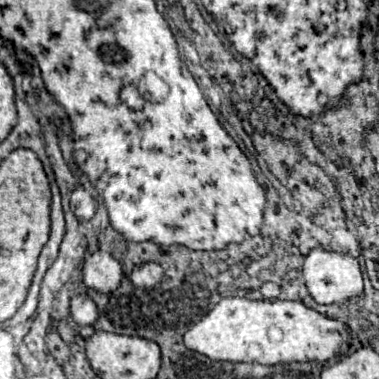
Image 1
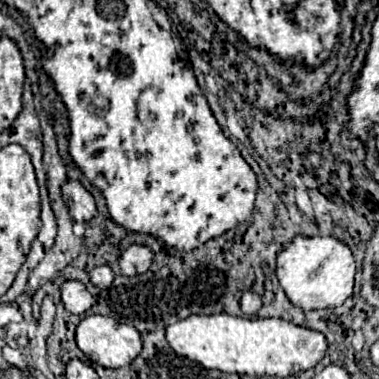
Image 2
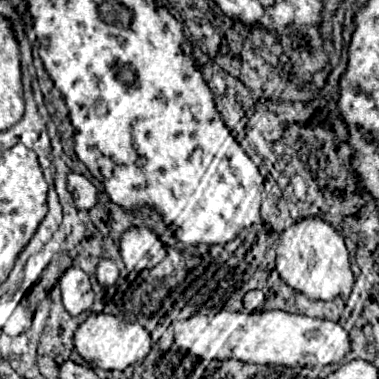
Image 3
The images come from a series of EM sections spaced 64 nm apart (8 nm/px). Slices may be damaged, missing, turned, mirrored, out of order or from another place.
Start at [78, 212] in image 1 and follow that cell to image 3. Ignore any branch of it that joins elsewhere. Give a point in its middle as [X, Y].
[84, 191]

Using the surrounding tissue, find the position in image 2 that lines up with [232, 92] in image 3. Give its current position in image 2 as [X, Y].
[231, 95]

